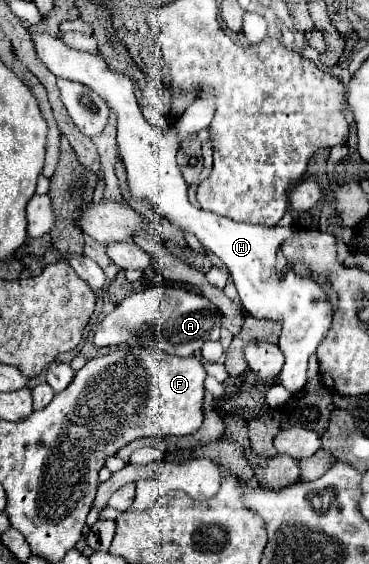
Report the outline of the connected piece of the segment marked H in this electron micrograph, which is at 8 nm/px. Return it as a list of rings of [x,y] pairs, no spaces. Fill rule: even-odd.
[[[26,25],[26,29],[32,35],[36,53],[40,61],[62,79],[78,81],[98,95],[102,95],[110,109],[118,117],[118,151],[122,155],[128,185],[132,195],[138,199],[148,199],[153,209],[164,214],[178,229],[190,231],[198,237],[202,247],[210,253],[214,253],[230,271],[232,281],[238,289],[240,303],[244,305],[246,313],[254,319],[268,319],[282,323],[282,333],[278,347],[286,355],[284,369],[280,373],[280,385],[284,385],[290,393],[302,391],[306,385],[306,369],[310,355],[316,353],[318,345],[326,339],[330,327],[332,327],[332,303],[324,295],[322,287],[312,277],[298,277],[294,271],[288,271],[286,275],[276,277],[276,251],[284,239],[288,239],[294,233],[294,227],[264,227],[264,225],[250,225],[250,223],[238,223],[230,221],[226,217],[218,217],[210,211],[196,209],[188,201],[186,183],[184,177],[176,165],[176,153],[186,137],[190,133],[196,133],[202,127],[208,127],[214,117],[214,93],[206,93],[198,97],[194,103],[188,105],[184,115],[170,127],[168,135],[158,133],[142,115],[132,81],[122,75],[116,69],[108,69],[104,57],[100,53],[84,53],[74,51],[60,37],[54,37],[50,33],[34,33],[32,25]]]

